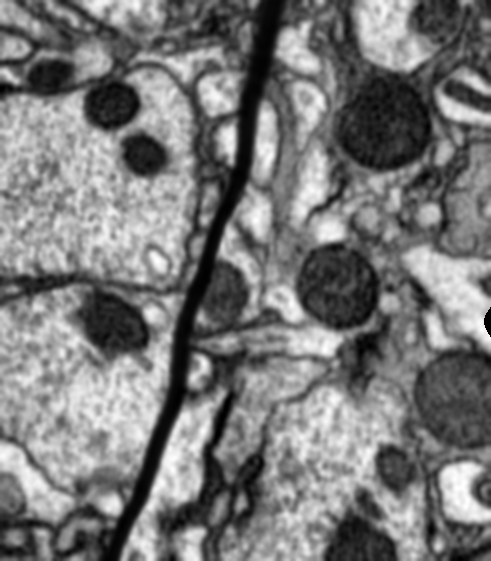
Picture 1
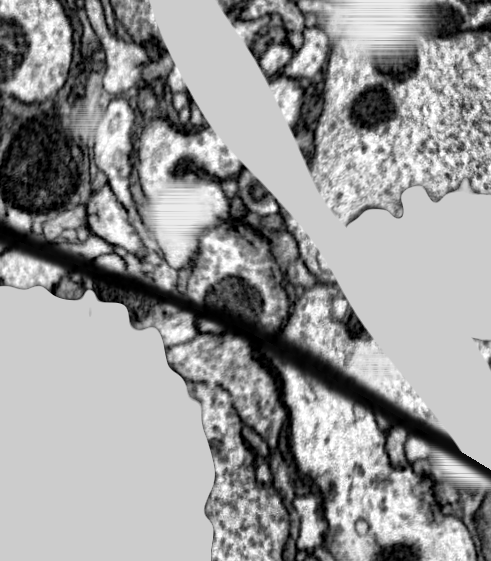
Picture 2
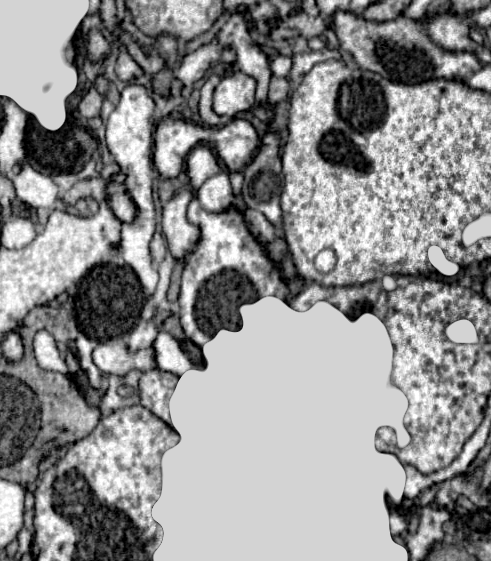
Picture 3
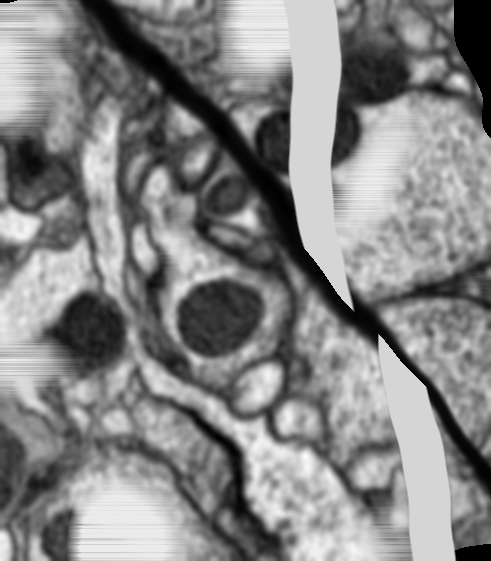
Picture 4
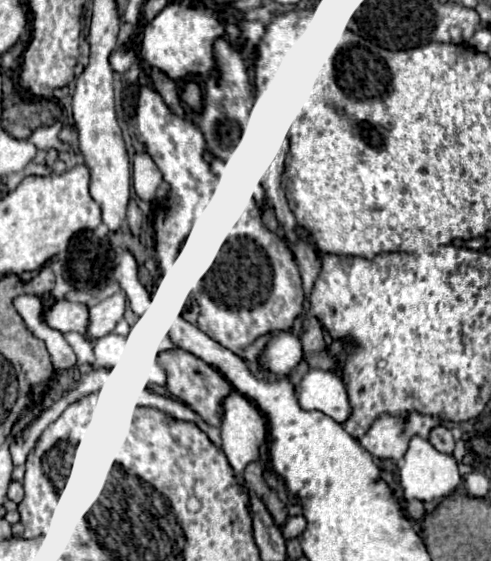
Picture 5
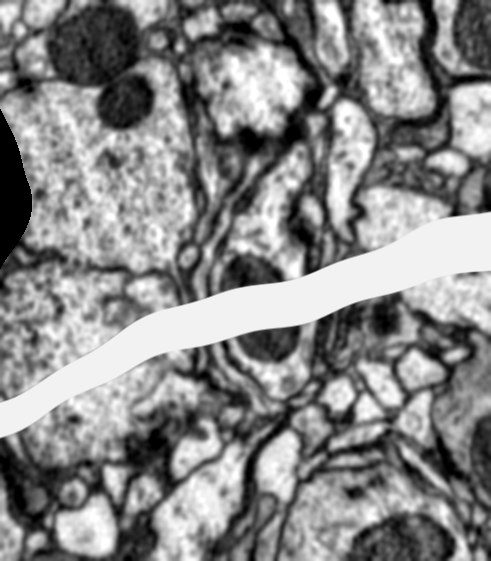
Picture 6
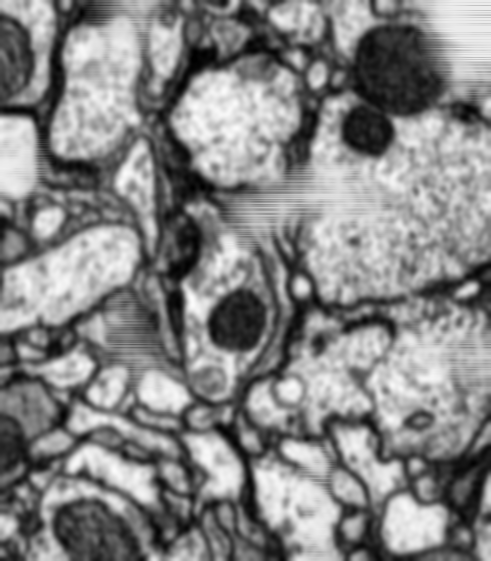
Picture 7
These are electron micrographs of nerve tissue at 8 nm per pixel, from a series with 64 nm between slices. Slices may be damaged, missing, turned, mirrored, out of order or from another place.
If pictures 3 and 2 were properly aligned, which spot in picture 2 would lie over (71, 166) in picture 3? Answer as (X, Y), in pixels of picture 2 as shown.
(54, 193)

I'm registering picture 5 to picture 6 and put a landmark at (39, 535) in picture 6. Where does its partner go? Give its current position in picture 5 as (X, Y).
(478, 475)

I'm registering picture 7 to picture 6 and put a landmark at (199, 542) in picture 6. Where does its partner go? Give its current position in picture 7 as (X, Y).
(297, 541)

